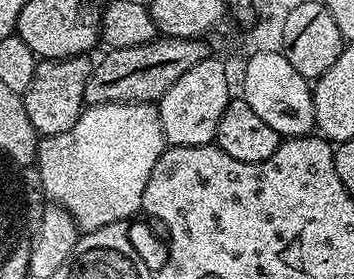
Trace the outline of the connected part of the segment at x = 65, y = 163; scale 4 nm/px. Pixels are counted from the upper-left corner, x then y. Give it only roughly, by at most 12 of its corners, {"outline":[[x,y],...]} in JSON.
{"outline":[[151,103],[87,105],[37,181],[80,230],[126,222],[165,148]]}

